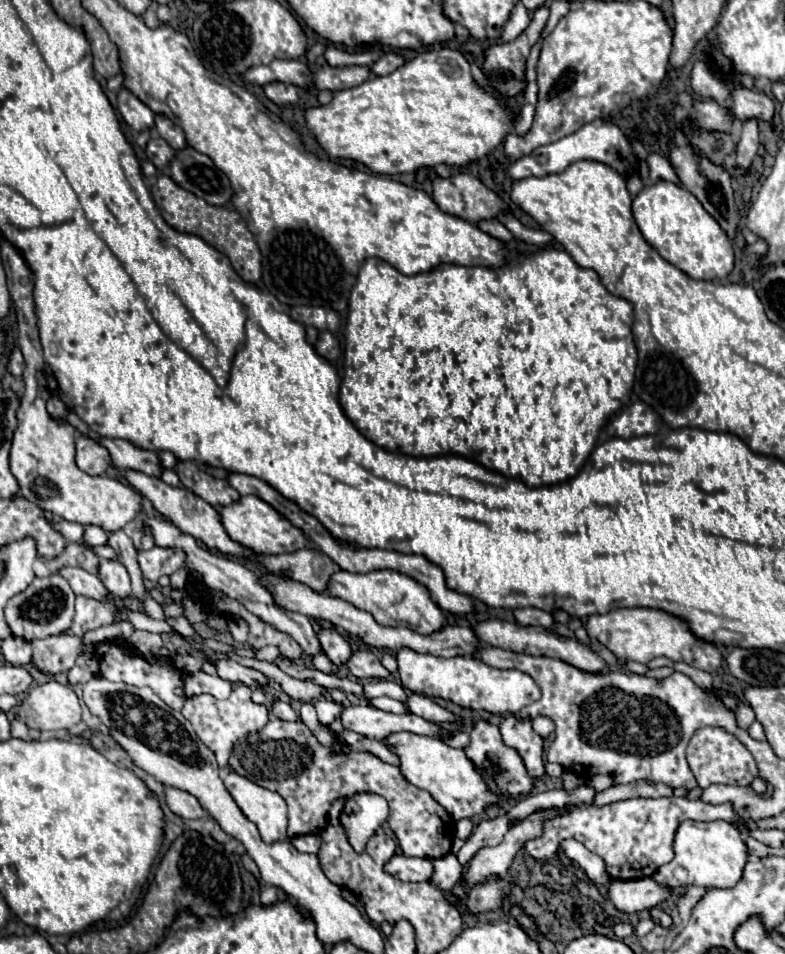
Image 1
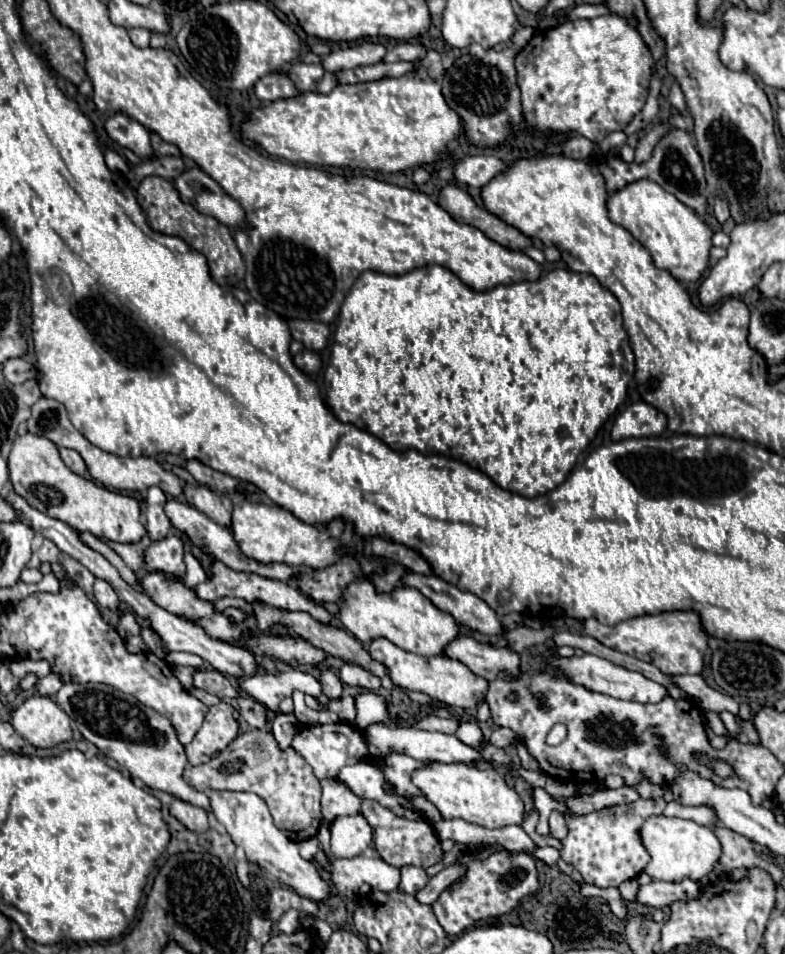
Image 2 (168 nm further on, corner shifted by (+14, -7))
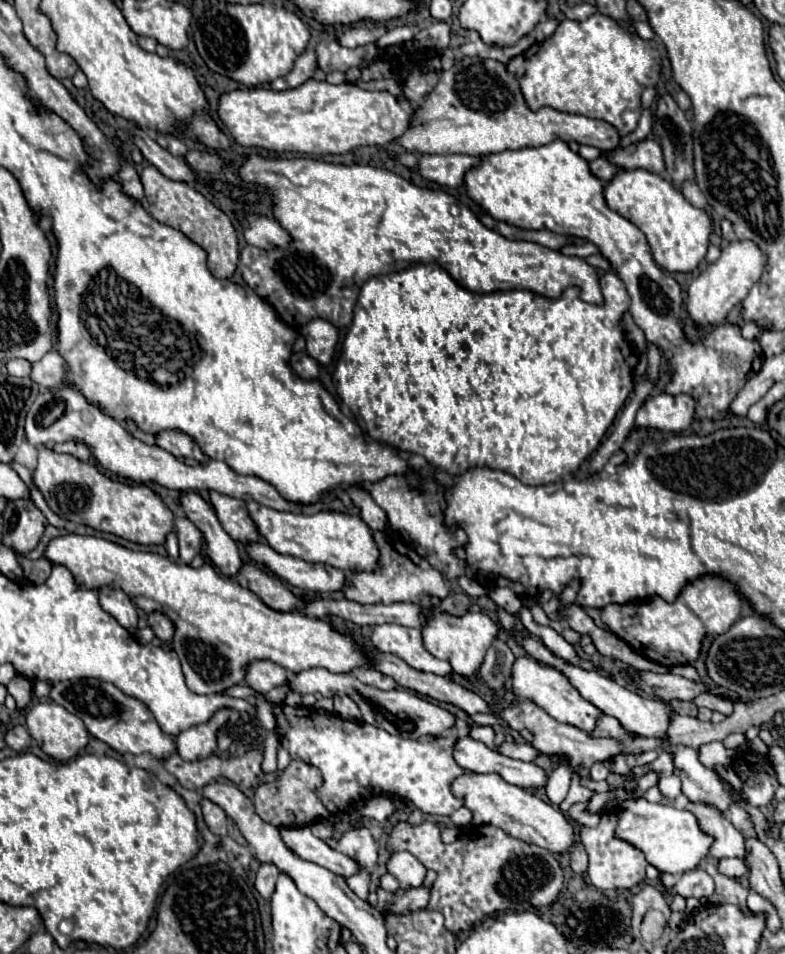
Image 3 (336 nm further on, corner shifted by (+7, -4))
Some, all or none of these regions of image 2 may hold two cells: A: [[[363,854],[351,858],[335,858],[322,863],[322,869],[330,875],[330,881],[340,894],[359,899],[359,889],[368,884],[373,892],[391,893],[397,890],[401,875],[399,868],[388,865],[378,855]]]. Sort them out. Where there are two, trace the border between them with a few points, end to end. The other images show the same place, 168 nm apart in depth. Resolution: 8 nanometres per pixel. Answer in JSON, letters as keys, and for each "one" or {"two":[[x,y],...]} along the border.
{"A":"one"}

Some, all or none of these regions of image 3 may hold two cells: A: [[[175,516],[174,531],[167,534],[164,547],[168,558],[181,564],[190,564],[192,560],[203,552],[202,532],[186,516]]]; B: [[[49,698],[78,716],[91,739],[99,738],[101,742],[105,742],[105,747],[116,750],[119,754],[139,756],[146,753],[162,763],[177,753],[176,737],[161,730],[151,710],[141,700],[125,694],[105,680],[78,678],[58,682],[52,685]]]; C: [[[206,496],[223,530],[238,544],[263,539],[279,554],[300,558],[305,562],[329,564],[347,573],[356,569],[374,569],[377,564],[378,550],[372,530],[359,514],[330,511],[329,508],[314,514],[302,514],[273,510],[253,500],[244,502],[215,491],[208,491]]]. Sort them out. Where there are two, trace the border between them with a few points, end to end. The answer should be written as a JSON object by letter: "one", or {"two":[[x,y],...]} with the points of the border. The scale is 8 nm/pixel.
{"A":{"two":[[174,531],[177,538],[178,560]]},"B":"one","C":{"two":[[246,502],[245,507],[248,516],[260,538]]}}

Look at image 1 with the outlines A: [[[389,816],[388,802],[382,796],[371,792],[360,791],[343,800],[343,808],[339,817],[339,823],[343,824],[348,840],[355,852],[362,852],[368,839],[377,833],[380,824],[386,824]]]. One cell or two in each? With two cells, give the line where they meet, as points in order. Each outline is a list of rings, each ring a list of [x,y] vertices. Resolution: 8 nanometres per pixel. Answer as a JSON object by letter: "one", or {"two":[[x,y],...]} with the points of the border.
{"A":"one"}

